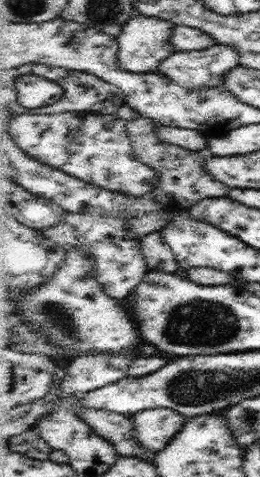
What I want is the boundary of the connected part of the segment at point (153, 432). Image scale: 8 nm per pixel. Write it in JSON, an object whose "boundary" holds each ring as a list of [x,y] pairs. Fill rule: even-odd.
{"boundary":[[[165,407],[139,412],[132,418],[138,428],[139,444],[158,454],[170,447],[189,419],[179,411]]]}

